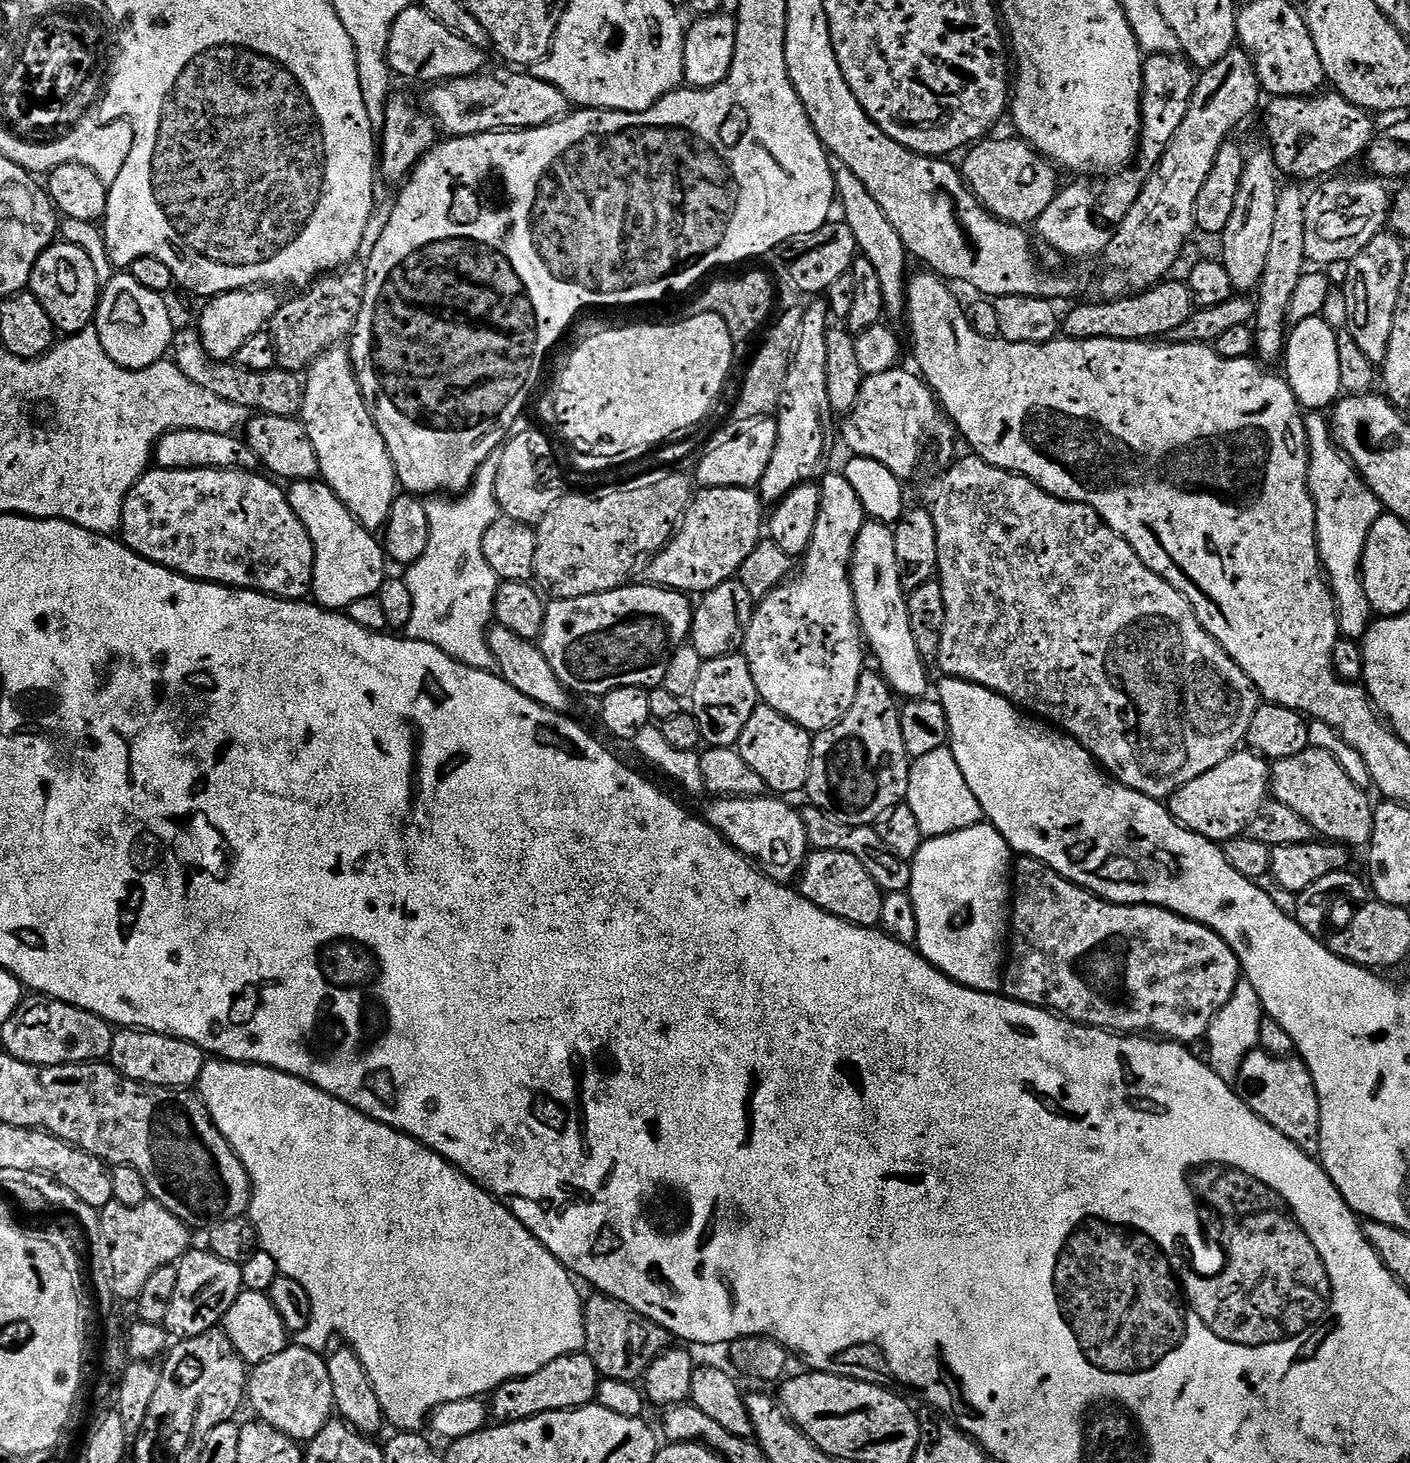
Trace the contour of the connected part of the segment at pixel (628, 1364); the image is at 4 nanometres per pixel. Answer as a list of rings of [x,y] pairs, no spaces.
[[[592,1294],[587,1297],[584,1306],[584,1325],[586,1326],[586,1342],[584,1351],[594,1362],[605,1380],[621,1380],[636,1382],[666,1349],[673,1347],[674,1337],[658,1322],[648,1320],[625,1304],[614,1298]]]

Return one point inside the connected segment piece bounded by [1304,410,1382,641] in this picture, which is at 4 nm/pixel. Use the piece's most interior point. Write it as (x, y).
(1345, 507)

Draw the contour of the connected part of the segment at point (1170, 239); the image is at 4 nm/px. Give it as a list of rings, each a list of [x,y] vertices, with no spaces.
[[[1234,46],[1214,66],[1203,69],[1199,73],[1194,94],[1190,98],[1190,110],[1186,118],[1182,118],[1182,126],[1178,126],[1178,134],[1170,138],[1159,164],[1147,173],[1144,188],[1138,194],[1134,206],[1130,206],[1130,214],[1122,218],[1110,246],[1102,257],[1105,268],[1100,272],[1100,296],[1106,300],[1121,300],[1123,296],[1133,296],[1152,288],[1169,275],[1168,272],[1180,260],[1184,247],[1188,244],[1192,232],[1197,231],[1194,222],[1194,206],[1198,202],[1198,193],[1210,170],[1214,166],[1214,158],[1218,158],[1218,150],[1233,135],[1232,131],[1255,110],[1260,104],[1262,89],[1260,79],[1256,76],[1256,63],[1252,57],[1239,46]]]

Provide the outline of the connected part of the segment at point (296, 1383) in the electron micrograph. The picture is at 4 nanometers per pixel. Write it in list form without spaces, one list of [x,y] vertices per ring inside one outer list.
[[[299,1344],[289,1345],[274,1358],[255,1365],[249,1373],[246,1398],[255,1410],[253,1413],[265,1424],[274,1426],[300,1444],[307,1444],[316,1438],[333,1419],[333,1396],[327,1359],[321,1353]]]

